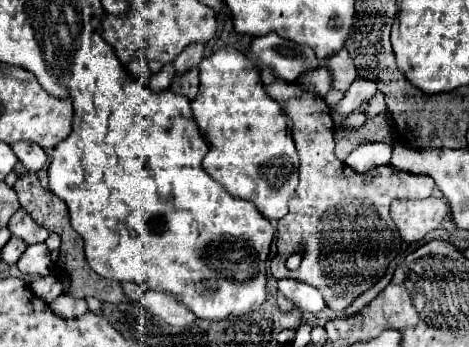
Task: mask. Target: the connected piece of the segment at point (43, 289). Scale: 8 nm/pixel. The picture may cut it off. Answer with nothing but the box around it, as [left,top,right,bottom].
[32,274,62,302]

